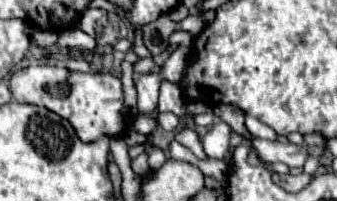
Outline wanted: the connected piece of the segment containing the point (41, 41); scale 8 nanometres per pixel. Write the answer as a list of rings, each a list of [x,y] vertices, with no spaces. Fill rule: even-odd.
[[[37,29],[31,36],[33,42],[41,48],[47,48],[54,45],[58,40],[58,34],[55,30]]]

